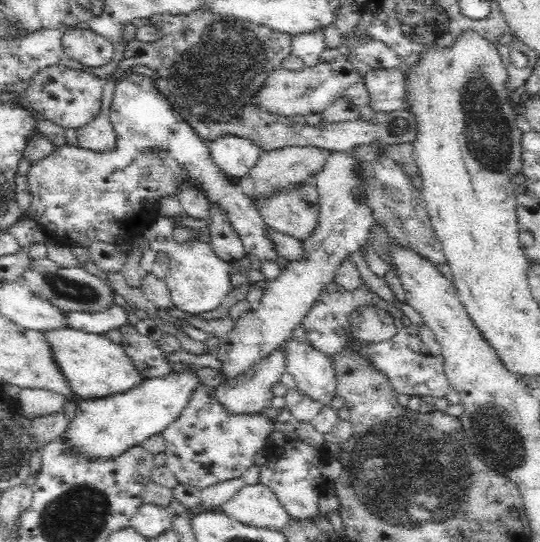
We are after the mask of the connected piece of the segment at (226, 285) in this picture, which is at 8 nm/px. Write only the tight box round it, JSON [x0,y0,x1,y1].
[143,216,235,314]

